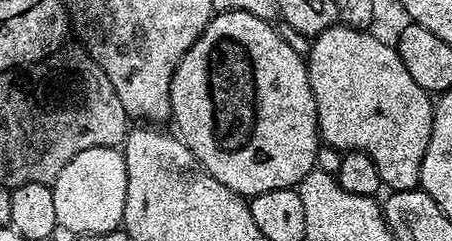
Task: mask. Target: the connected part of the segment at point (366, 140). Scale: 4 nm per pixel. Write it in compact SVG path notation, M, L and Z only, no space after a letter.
M341 24L317 35L308 51L310 83L318 105L318 129L326 132L330 122L346 122L346 138L354 150L370 155L382 177L383 187L395 190L412 190L420 183L420 168L428 140L432 136L434 102L431 95L404 68L404 60L397 49L365 29Z

